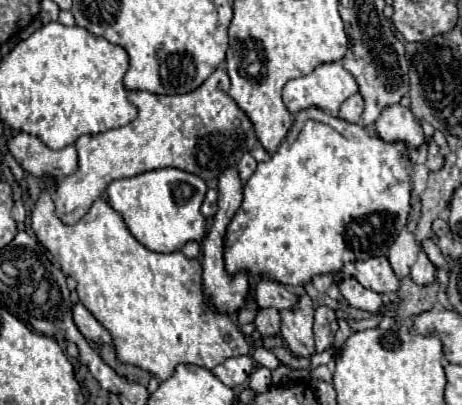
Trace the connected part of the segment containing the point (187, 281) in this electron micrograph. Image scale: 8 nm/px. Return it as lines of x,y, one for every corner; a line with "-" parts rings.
42,191
32,211
32,231
38,241
54,255
54,259
58,259
62,271
76,279
76,293
80,297
80,303
100,321
102,327
110,331
120,363
136,365
154,375
158,381
164,381
174,373
174,367
178,363
192,363
214,369
230,357
250,355
252,345
242,335
238,325
228,315
216,315
206,307
200,287
200,259
188,259
180,251
150,251
130,235
122,217
104,199
98,199
76,225
64,225
54,213
50,193

